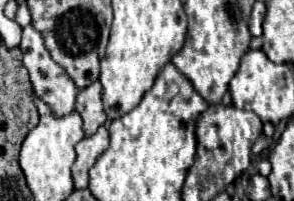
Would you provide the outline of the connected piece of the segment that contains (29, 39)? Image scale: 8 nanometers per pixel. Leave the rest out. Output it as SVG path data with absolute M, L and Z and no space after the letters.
M33 26L23 28L23 40L21 40L19 48L23 52L23 66L29 72L29 78L31 78L35 94L53 110L53 114L57 114L57 118L61 118L65 114L71 114L75 110L75 98L77 98L79 90L73 84L73 80L67 76L67 72L57 62L51 60L49 52L47 52L47 48L43 44L41 34Z

